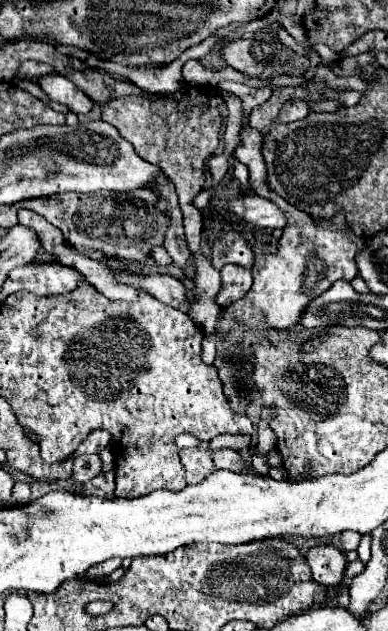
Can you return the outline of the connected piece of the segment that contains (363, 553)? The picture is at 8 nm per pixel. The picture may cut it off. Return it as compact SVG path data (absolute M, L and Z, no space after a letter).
M365 534L361 538L360 545L357 549L359 559L363 563L367 563L371 558L371 536L369 534Z

